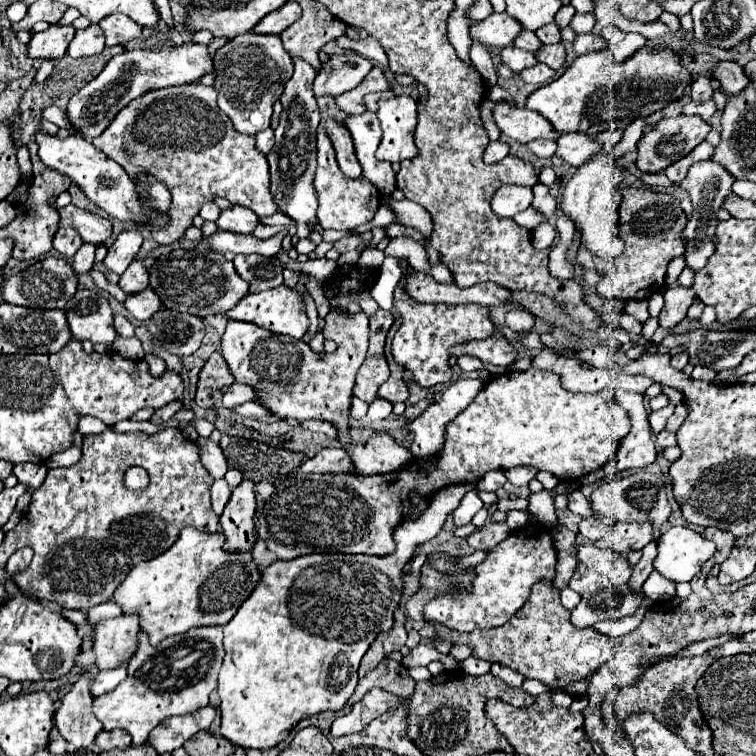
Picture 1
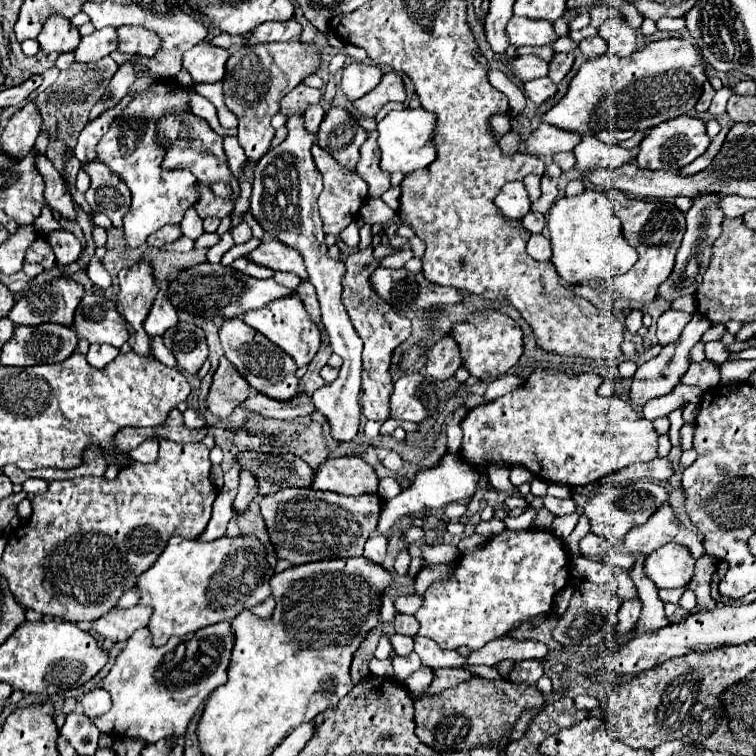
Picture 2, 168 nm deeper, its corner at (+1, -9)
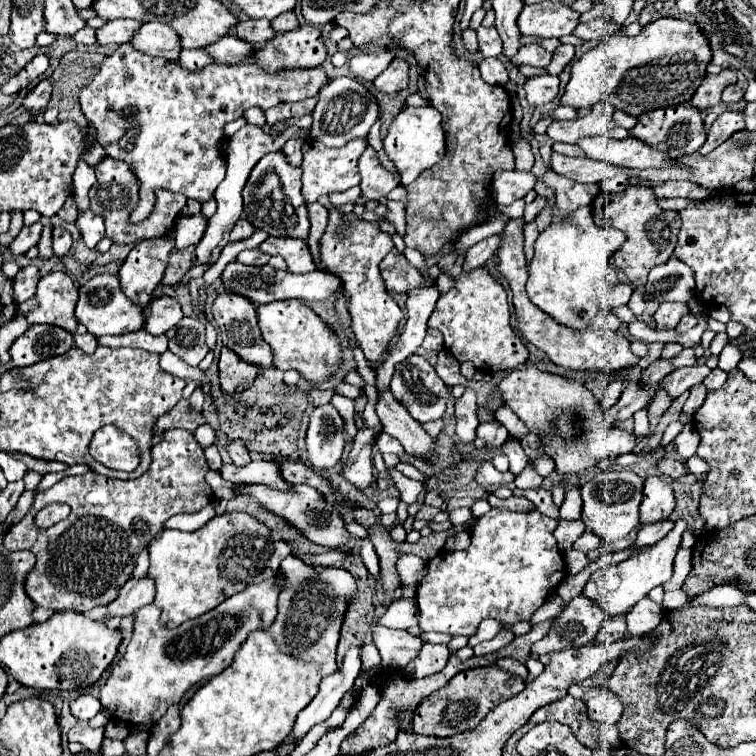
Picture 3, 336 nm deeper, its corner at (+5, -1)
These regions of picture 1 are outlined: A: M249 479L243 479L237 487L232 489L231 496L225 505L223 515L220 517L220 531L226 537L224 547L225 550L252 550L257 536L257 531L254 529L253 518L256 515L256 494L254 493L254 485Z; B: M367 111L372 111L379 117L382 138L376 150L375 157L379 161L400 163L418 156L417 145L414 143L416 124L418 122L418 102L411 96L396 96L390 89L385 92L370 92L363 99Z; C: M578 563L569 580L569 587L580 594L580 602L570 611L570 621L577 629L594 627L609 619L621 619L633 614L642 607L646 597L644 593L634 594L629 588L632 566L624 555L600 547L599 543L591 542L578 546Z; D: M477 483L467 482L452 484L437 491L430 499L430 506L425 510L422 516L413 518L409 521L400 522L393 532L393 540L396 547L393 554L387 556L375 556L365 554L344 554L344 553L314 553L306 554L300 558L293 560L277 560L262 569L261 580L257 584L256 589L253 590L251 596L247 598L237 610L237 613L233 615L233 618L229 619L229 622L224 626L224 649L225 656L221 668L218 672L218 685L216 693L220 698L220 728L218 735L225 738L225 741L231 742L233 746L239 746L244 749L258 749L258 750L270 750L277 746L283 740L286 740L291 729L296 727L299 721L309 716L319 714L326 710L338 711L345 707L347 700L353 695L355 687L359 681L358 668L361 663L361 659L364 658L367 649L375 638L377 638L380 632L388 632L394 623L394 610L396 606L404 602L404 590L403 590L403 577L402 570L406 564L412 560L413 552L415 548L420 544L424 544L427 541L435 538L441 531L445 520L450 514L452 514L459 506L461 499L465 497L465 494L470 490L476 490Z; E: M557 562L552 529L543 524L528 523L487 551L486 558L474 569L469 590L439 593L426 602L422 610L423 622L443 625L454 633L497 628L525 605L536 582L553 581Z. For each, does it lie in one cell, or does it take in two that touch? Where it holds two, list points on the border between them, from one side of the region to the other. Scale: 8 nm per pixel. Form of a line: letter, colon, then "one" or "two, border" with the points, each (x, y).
A: one
B: two, border (395, 96), (383, 98), (377, 104), (376, 112)
C: one
D: one
E: one

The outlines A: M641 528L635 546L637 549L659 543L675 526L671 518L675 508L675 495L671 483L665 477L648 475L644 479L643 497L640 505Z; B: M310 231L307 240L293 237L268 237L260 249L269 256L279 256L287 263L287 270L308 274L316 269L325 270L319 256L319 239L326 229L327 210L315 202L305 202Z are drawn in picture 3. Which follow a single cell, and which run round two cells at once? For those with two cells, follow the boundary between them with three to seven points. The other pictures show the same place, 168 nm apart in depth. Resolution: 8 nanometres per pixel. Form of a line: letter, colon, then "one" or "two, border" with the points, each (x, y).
A: two, border (670, 518), (656, 521), (642, 525)
B: two, border (307, 240), (306, 244), (317, 268)

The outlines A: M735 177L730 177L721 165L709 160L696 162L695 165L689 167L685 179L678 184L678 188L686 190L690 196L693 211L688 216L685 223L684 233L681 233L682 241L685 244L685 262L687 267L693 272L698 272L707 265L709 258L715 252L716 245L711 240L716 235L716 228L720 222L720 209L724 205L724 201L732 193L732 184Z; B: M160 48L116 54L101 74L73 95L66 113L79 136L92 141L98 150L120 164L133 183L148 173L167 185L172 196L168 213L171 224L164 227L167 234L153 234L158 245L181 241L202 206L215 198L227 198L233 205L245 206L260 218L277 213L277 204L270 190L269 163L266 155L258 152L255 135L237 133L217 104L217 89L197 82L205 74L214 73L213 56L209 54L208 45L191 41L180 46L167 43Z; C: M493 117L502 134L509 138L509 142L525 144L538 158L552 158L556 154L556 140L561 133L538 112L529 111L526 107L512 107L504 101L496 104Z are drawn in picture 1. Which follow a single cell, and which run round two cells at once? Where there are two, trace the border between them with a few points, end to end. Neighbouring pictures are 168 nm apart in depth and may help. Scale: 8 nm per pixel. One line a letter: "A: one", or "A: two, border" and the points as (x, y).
A: one
B: two, border (196, 82), (146, 90), (125, 105), (93, 141)
C: two, border (555, 141), (544, 138), (531, 140), (526, 145)

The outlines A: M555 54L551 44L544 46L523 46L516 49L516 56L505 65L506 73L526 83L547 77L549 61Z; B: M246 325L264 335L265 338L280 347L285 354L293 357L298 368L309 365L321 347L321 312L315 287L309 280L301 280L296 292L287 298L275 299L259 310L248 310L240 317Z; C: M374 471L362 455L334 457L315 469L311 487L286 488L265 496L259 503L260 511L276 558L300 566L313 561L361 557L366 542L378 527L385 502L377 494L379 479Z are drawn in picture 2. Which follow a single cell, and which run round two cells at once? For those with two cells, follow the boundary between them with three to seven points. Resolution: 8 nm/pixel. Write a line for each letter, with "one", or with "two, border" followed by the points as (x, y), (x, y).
A: two, border (517, 56), (535, 54), (548, 62)
B: two, border (296, 292), (307, 315), (319, 330)
C: two, border (310, 487), (332, 490), (339, 494), (347, 495), (356, 495), (363, 492), (376, 493)

